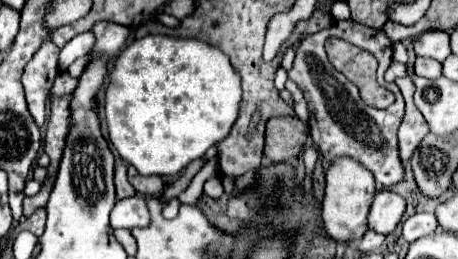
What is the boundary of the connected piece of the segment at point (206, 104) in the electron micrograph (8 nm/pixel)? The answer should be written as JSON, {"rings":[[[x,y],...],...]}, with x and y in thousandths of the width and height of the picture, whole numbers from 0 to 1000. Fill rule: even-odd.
{"rings":[[[319,135],[266,189],[240,282],[227,405],[240,544],[262,606],[293,637],[310,676],[380,676],[502,514],[520,452],[524,375],[524,297],[480,189],[424,151]]]}

